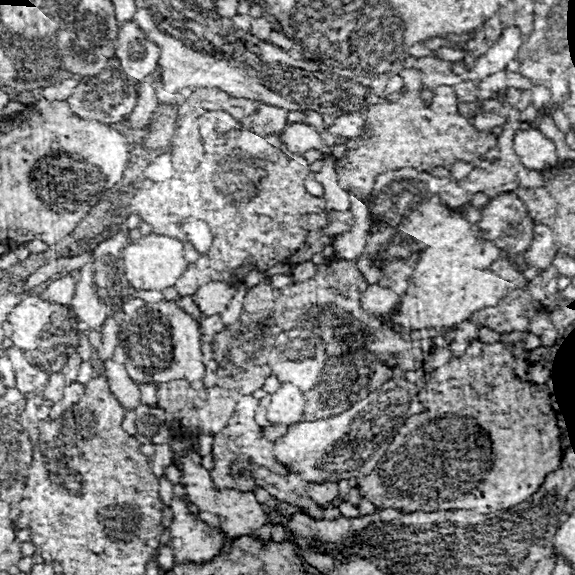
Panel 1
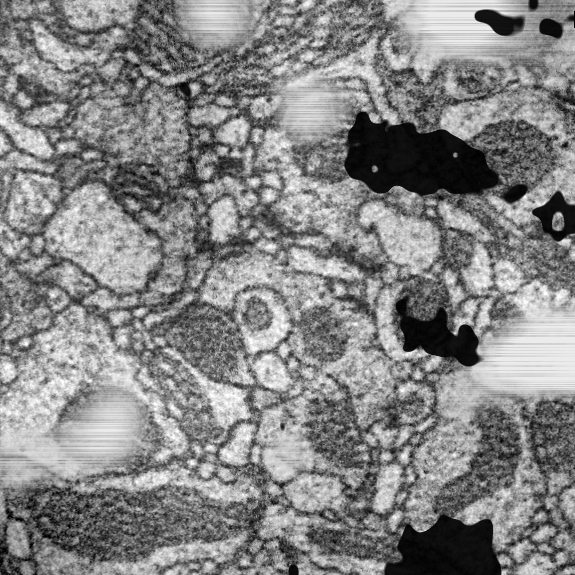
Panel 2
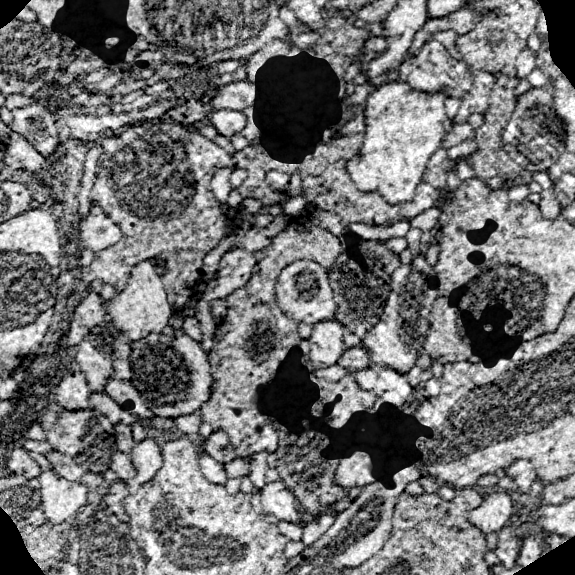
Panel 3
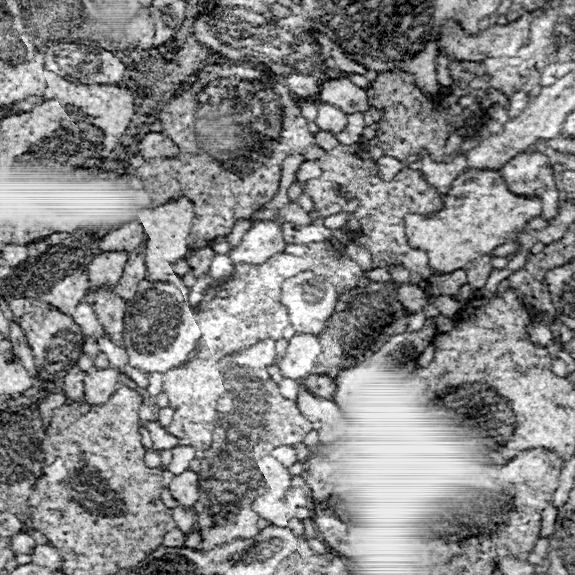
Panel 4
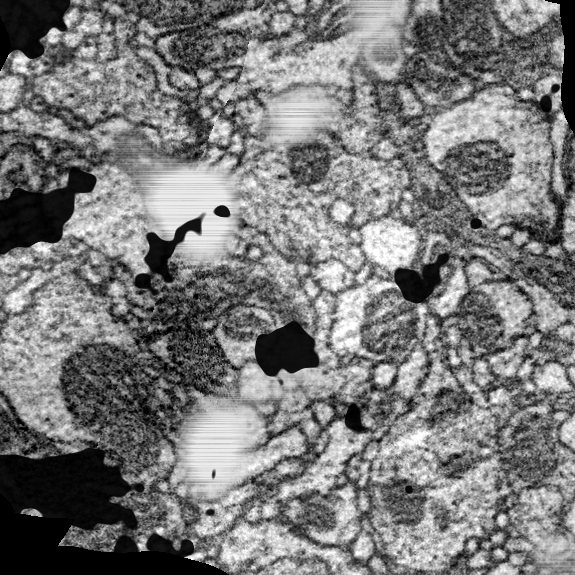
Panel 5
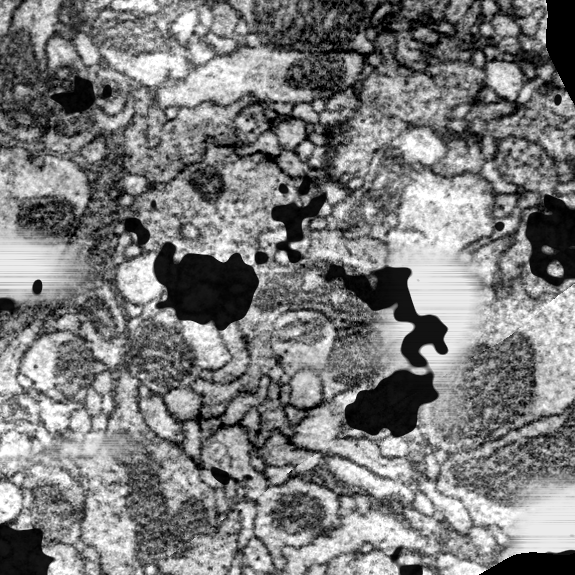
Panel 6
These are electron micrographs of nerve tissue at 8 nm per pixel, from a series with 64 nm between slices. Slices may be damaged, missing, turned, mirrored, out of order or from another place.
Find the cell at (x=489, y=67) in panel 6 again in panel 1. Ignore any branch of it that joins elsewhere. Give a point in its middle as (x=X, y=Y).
(x=537, y=153)

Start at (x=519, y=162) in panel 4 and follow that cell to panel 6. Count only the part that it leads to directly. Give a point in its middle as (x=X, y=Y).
(x=521, y=162)

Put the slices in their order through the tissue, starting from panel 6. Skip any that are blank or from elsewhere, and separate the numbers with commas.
6, 5, 1, 2, 3, 4

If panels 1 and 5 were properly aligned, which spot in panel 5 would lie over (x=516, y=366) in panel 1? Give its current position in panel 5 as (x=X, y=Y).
(x=39, y=294)

